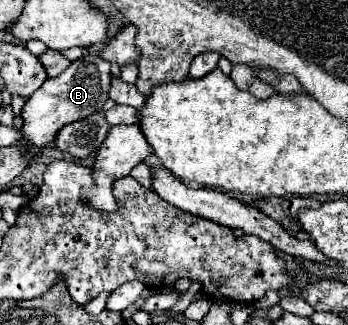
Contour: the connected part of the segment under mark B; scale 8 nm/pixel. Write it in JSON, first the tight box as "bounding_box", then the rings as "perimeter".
{"bounding_box":[19,54,113,150],"perimeter":[[[91,54],[71,62],[71,66],[63,70],[57,78],[47,78],[43,86],[27,98],[21,110],[23,126],[21,126],[19,142],[25,142],[25,146],[35,144],[35,148],[47,148],[47,150],[53,148],[53,140],[65,124],[83,120],[93,112],[101,112],[103,104],[109,98],[107,94],[109,94],[111,78],[113,76],[109,72],[109,64],[99,56],[91,56]]]}

